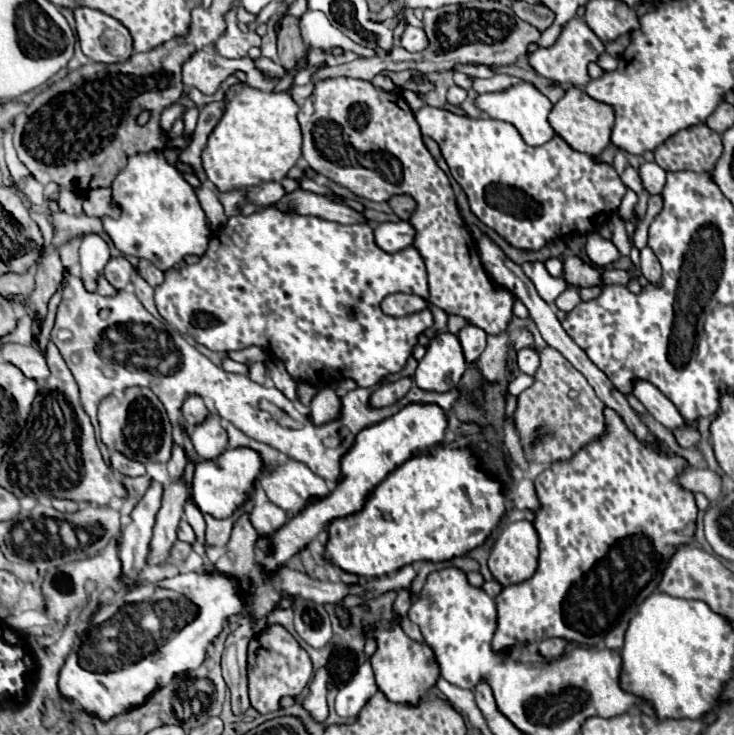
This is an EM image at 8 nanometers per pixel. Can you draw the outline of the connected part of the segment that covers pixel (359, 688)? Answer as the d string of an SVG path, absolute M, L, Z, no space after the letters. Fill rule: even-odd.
M364 662L352 680L338 692L336 696L336 712L342 718L356 718L360 710L366 706L366 702L378 692L378 686L374 682L374 674L368 662Z

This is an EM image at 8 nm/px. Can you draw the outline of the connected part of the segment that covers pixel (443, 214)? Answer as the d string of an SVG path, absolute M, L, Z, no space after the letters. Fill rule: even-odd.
M346 76L328 78L326 82L318 82L312 96L306 98L304 106L298 112L298 122L304 138L302 156L316 174L330 178L332 182L348 188L356 196L362 196L372 202L388 202L396 194L408 194L418 202L410 224L416 228L414 246L418 246L418 252L422 254L428 270L430 302L442 308L446 314L462 316L468 324L484 330L486 334L502 334L514 318L512 308L518 296L512 290L494 284L490 274L484 270L476 242L464 226L464 220L456 208L452 186L446 174L434 162L428 148L424 146L420 126L402 94L380 90L366 80Z

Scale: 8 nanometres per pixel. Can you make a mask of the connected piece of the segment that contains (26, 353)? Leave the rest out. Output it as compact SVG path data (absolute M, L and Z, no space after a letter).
M6 344L2 350L2 358L10 364L14 364L26 378L32 378L36 382L46 380L50 376L48 364L44 360L44 354L38 346L20 346L20 344Z

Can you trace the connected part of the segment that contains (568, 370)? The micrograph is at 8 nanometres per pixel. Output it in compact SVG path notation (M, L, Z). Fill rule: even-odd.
M546 346L540 352L540 366L534 374L534 384L518 396L512 424L520 436L526 460L532 464L552 464L570 460L578 450L592 440L600 440L608 432L604 418L604 404L594 394L594 388L586 378L562 356L558 350ZM568 390L578 390L578 398L572 400Z

